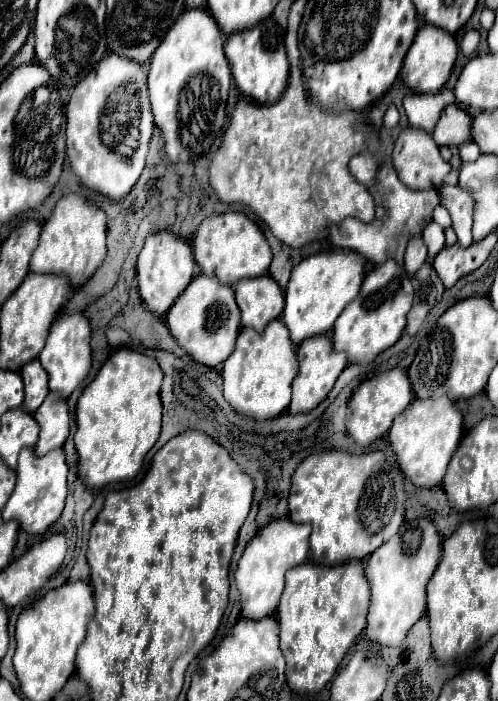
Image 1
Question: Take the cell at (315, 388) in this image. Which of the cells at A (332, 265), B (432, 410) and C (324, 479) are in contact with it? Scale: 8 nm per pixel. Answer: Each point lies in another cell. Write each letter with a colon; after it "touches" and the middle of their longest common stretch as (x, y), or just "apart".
A: touches (312, 336)
B: apart
C: apart

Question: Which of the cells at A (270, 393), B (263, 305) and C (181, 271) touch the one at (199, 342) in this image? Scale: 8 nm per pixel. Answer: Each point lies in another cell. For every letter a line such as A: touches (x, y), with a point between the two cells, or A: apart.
A: touches (233, 349)
B: touches (237, 306)
C: touches (180, 294)

